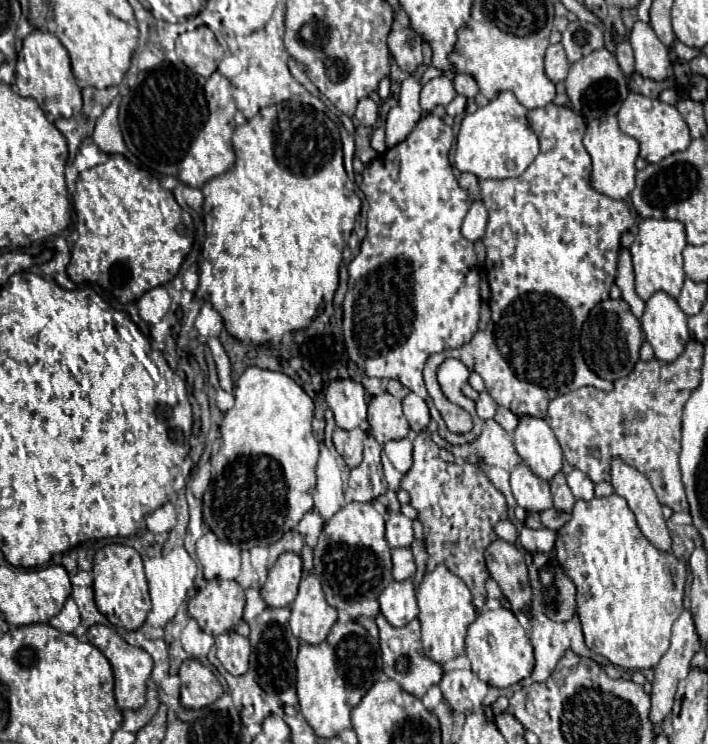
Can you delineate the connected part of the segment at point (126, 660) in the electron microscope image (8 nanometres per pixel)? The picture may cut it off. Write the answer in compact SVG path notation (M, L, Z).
M92 625L86 633L86 639L94 647L98 647L112 665L114 693L116 693L116 703L120 705L120 709L140 709L146 701L144 695L146 695L146 681L152 671L152 657L144 649L128 645L112 627L106 627L106 625Z

